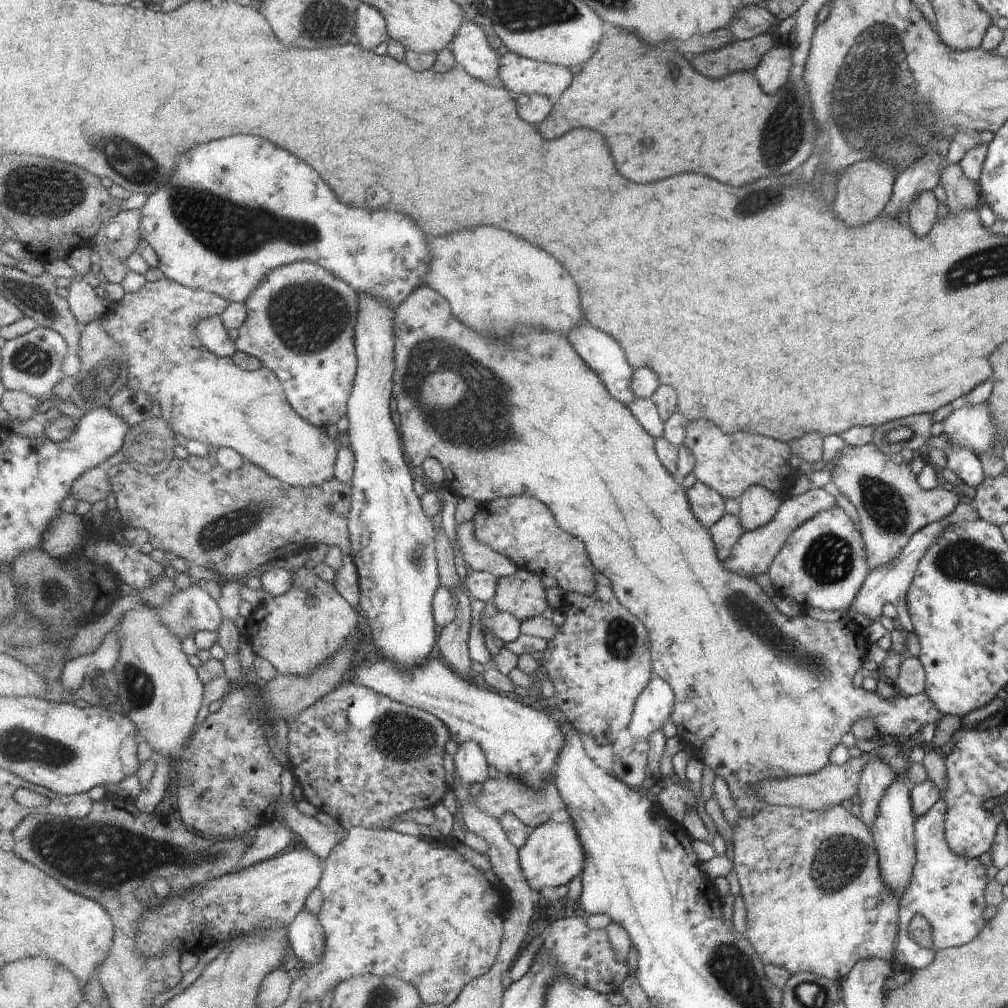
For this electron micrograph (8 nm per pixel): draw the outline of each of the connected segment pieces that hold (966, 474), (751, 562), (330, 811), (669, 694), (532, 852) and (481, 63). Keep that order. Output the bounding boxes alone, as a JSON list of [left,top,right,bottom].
[[945,448,983,489],[722,486,836,579],[286,683,450,831],[628,675,676,741],[519,818,585,893],[449,24,502,82]]

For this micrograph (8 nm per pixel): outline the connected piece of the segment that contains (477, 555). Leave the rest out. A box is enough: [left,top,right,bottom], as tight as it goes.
[456,521,519,578]

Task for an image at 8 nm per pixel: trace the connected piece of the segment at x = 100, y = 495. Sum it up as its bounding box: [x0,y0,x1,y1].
[71,465,112,504]

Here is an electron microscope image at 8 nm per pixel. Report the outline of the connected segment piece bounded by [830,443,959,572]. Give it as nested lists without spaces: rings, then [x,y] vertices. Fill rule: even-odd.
[[[871,443],[861,446],[844,444],[834,459],[832,460],[833,468],[830,470],[830,480],[857,511],[859,520],[855,526],[863,541],[867,572],[871,572],[871,570],[891,562],[895,556],[899,556],[914,532],[931,524],[933,520],[943,520],[945,516],[949,516],[953,512],[953,508],[959,502],[959,497],[952,491],[945,490],[941,482],[931,490],[923,490],[917,484],[916,476],[911,472],[908,463],[902,461],[900,464],[896,464]]]

